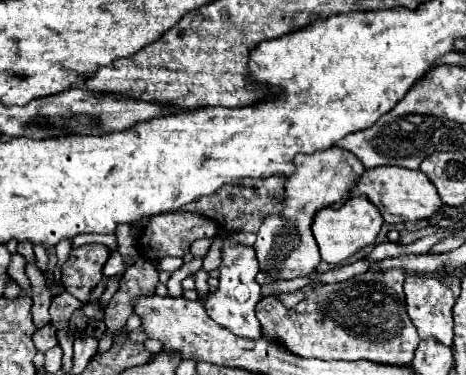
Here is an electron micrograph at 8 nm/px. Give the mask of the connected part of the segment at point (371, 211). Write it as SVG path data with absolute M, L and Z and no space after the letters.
M365 196L349 198L341 208L333 208L333 210L323 208L321 212L317 212L317 216L313 220L313 236L317 240L321 260L331 266L345 262L357 250L373 244L381 226L383 226L383 218L381 218L379 210Z

